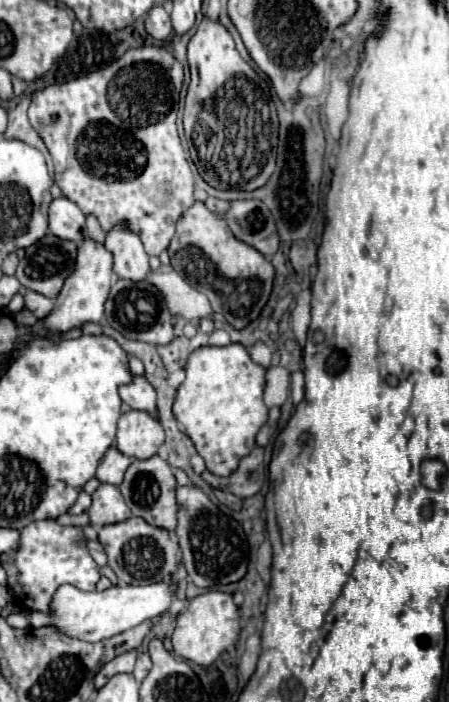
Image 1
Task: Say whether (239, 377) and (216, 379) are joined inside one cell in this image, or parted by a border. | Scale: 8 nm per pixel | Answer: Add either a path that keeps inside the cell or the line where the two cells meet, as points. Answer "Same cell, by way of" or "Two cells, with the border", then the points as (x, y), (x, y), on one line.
Same cell, by way of (239, 379)

